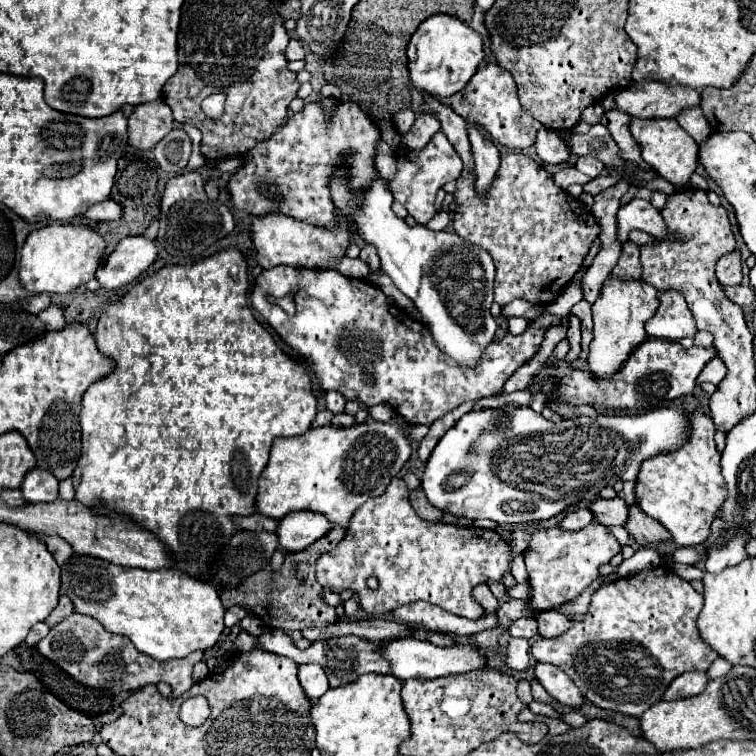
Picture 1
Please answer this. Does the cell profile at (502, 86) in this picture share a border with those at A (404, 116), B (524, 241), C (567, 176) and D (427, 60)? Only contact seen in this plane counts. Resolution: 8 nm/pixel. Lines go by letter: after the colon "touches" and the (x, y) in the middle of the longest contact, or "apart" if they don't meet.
A: apart
B: touches (451, 108)
C: apart
D: touches (464, 85)

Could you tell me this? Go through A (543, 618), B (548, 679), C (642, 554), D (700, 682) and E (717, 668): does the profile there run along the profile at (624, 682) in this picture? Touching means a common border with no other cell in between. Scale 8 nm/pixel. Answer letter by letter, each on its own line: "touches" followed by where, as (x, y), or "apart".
A: touches (557, 636)
B: touches (565, 677)
C: touches (638, 572)
D: touches (677, 676)
E: touches (711, 664)

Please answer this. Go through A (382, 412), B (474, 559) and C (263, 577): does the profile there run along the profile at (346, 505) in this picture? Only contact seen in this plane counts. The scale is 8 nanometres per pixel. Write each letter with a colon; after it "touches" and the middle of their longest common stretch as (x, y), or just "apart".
A: touches (379, 420)
B: touches (367, 500)
C: touches (340, 526)

